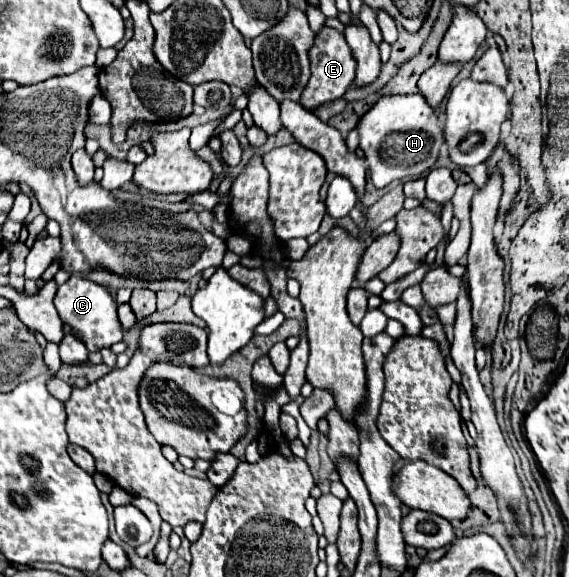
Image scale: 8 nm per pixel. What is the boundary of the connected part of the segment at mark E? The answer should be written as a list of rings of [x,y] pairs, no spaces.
[[[322,26],[322,30],[314,36],[314,44],[308,54],[310,54],[312,76],[306,84],[306,88],[302,90],[300,104],[306,110],[314,110],[322,104],[328,104],[328,102],[344,96],[344,92],[348,90],[348,86],[354,82],[354,76],[356,76],[356,58],[352,54],[348,42],[344,40],[344,34],[340,30],[328,28],[328,26]]]

